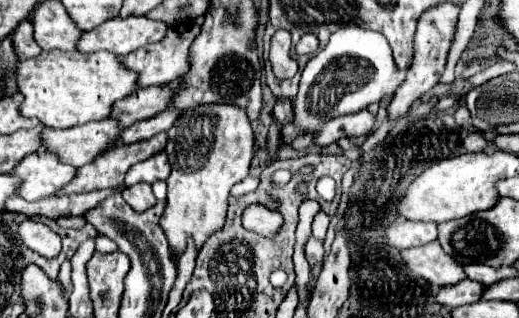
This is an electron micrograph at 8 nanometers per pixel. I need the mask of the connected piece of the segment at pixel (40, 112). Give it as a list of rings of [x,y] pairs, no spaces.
[[[42,51],[34,59],[16,63],[16,85],[24,101],[20,113],[36,117],[46,127],[76,127],[88,121],[102,121],[110,115],[112,103],[134,91],[134,73],[122,69],[116,55],[108,51],[80,53],[80,51]]]

